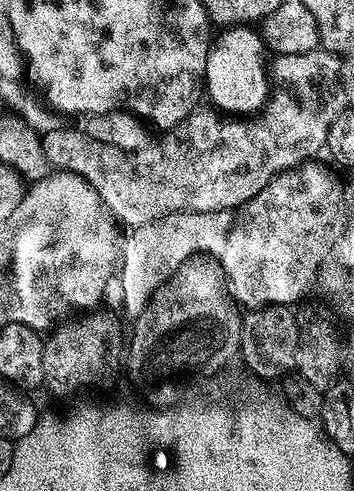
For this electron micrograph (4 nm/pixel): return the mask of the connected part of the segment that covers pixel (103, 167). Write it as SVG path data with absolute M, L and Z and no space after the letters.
M317 50L307 52L306 54L273 55L271 59L270 91L267 93L262 107L251 118L225 118L215 107L197 107L185 117L181 124L176 125L175 128L167 129L167 131L161 135L164 137L162 137L157 144L156 141L149 143L148 147L137 152L123 152L118 146L106 146L106 142L98 142L80 130L75 132L72 128L56 128L53 132L47 133L45 131L42 136L44 153L48 159L48 163L53 169L67 170L73 172L75 176L81 176L81 178L99 194L100 202L104 205L105 209L107 209L117 221L120 219L122 223L130 224L129 226L137 226L139 224L150 223L152 220L160 220L164 216L169 216L175 212L228 212L229 210L239 209L241 205L247 203L247 201L254 198L259 191L263 190L280 172L285 172L288 169L297 169L305 161L315 161L317 157L319 157L319 152L321 155L321 153L325 151L328 143L330 122L334 115L334 107L332 108L332 88L334 92L334 85L338 80L338 64L329 53L323 50Z

